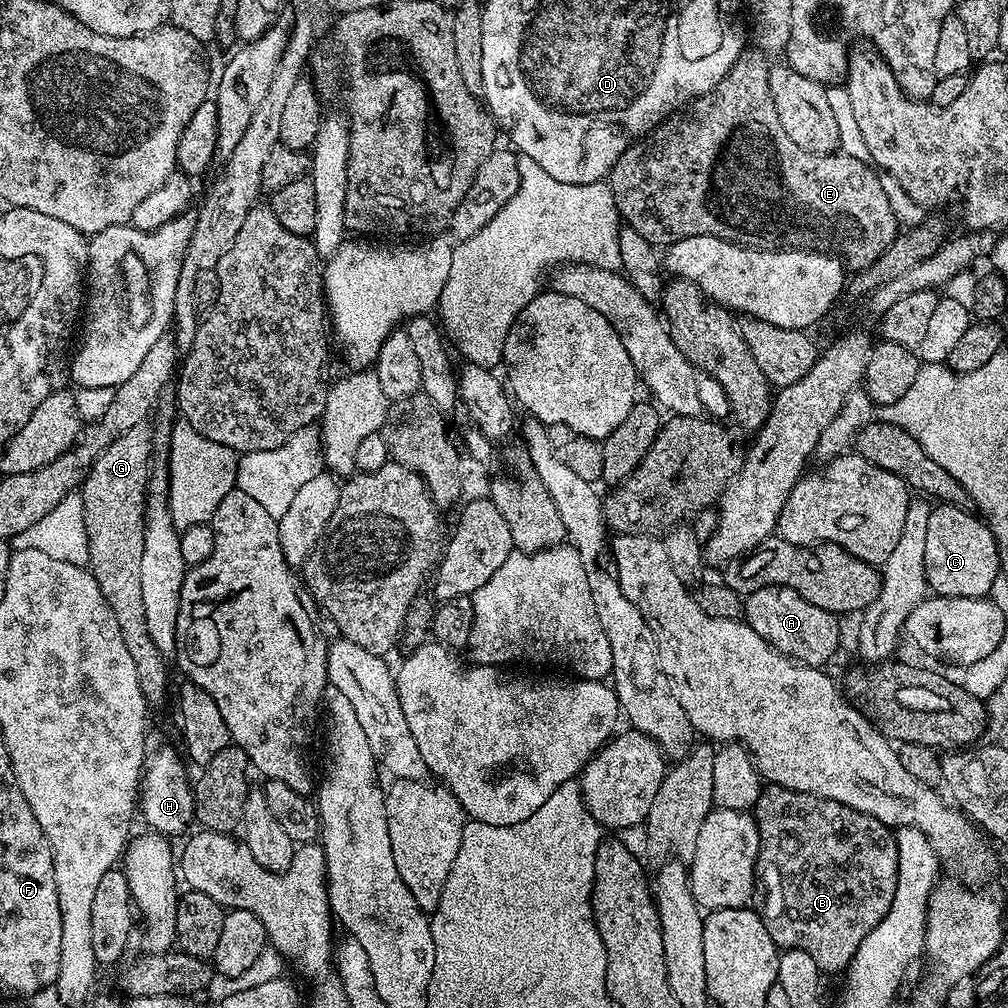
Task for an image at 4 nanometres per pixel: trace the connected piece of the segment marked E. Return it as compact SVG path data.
M745 47L743 54L734 62L734 66L730 66L726 78L722 78L722 82L718 82L718 86L714 86L714 90L697 96L695 100L685 104L679 112L672 113L668 119L657 124L647 136L631 144L620 155L618 162L606 177L606 183L612 189L616 209L620 211L621 217L629 227L632 227L642 238L648 239L655 246L667 246L682 238L713 236L729 240L731 244L743 244L749 248L767 248L769 250L807 248L813 252L827 252L839 256L841 261L852 270L870 266L898 239L898 232L896 232L898 221L891 208L890 198L887 197L884 189L881 173L871 163L853 156L810 154L810 150L802 150L802 146L797 146L786 135L786 130L782 130L782 121L778 118L778 110L774 110L774 98L770 94L770 61L768 60L769 57L759 48Z

